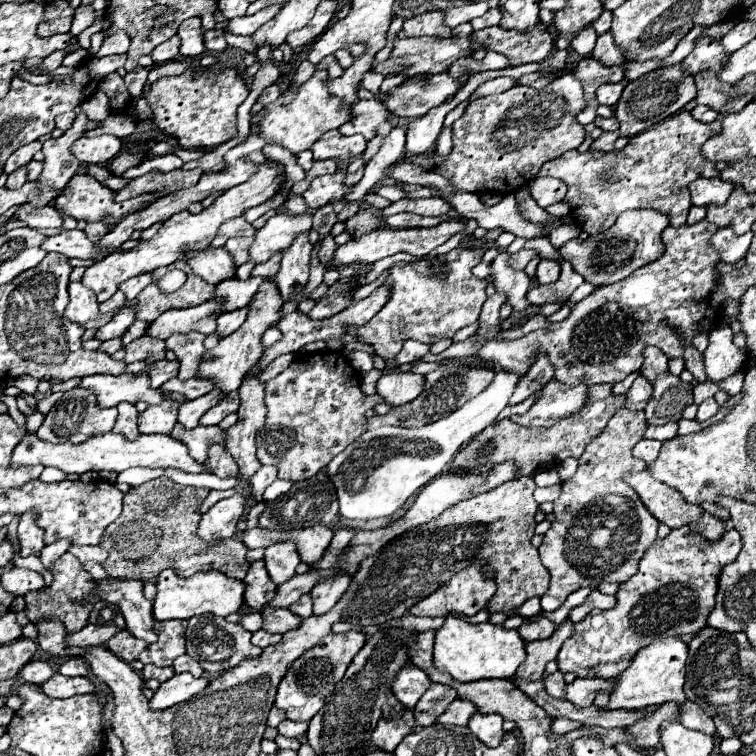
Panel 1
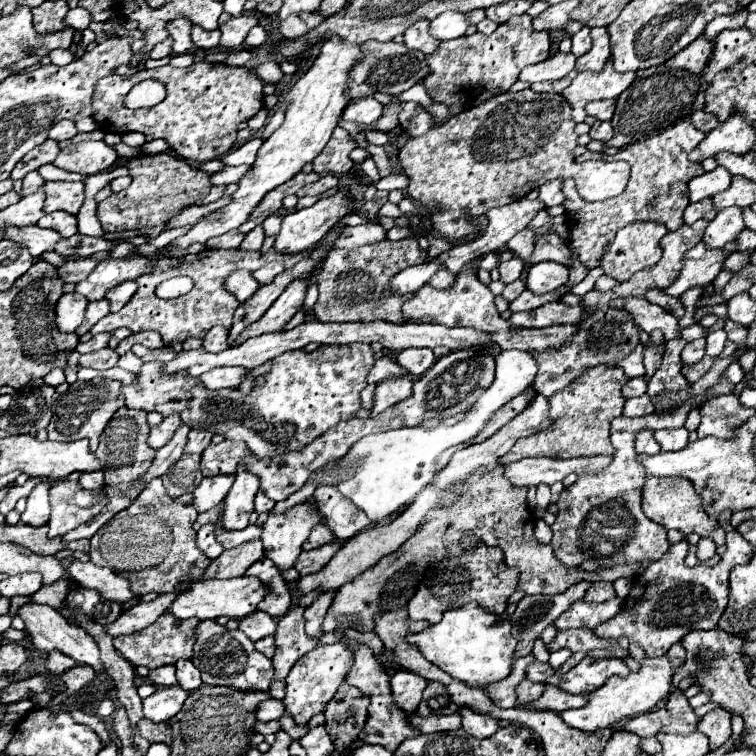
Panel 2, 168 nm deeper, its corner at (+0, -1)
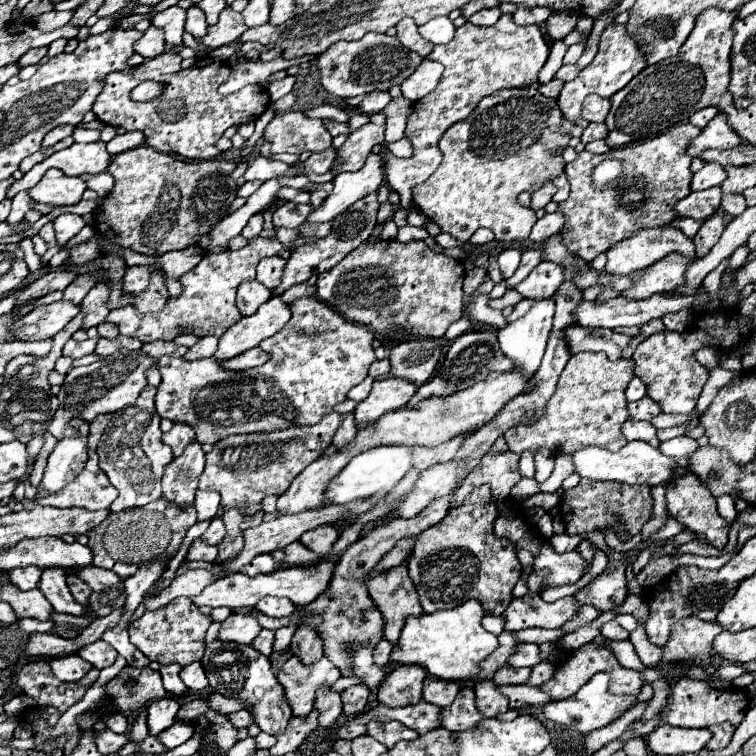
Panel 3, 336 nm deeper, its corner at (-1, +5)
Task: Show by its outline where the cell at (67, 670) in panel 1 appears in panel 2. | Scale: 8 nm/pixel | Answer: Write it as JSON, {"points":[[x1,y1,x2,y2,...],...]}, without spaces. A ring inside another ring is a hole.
{"points":[[56,650,52,654,48,654,48,658,46,658,46,668,52,674,62,674,62,672,74,668,74,666,76,666,76,662,72,662,72,658,68,658,66,654,60,654]]}

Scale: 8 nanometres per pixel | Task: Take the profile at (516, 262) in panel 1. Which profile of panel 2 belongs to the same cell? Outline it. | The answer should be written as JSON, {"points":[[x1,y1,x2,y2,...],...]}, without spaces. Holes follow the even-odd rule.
{"points":[[514,256,514,258,508,260,508,262,500,262,498,270,500,270,500,280,502,280,504,284,510,284,510,282,514,282,516,278,522,276,524,262,520,262,520,258]]}

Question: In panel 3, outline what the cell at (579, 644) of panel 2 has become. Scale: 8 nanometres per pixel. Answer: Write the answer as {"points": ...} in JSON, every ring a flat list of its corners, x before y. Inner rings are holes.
{"points":[[607,640,605,646,615,652,615,658,625,666,625,668,631,668,631,670,643,670,645,666,641,664,639,656,635,654,635,648,629,640]]}

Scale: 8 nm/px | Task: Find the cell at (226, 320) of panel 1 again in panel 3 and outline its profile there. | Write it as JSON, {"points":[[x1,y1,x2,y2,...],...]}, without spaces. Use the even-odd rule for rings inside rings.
{"points":[[203,336,203,338,199,338,199,342,195,346,191,346,183,358,185,360,199,360,199,358,213,356,217,352,217,340,219,338,215,338,215,336]]}

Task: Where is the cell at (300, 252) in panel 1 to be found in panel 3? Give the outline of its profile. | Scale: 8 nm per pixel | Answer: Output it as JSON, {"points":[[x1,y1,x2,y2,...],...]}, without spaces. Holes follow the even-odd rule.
{"points":[[281,296,267,300,255,314,243,316,233,328,229,328,219,338,219,350,215,352,217,360,229,360,249,348,259,346,261,340,279,332,291,320,291,308]]}

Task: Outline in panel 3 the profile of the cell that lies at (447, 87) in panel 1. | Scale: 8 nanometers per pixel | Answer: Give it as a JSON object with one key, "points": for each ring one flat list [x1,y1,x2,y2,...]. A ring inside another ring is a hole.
{"points":[[367,122,359,130,351,132,347,142,341,146,341,150,337,150,337,154,343,156,343,164,333,168,333,170,335,172,359,170,365,164,367,156,371,154,373,146,383,142,383,134,385,134,385,126,379,126,373,122]]}

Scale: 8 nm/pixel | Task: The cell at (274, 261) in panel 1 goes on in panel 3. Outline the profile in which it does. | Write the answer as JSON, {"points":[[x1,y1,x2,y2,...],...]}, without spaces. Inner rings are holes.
{"points":[[265,258,259,262,257,280,265,284,269,290,273,290,281,282,281,272,285,268,285,258]]}

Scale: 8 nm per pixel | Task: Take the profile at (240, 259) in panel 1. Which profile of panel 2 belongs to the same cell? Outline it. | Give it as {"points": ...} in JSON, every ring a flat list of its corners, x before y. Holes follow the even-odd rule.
{"points":[[258,224,254,230,250,230,244,236,240,248,244,248,244,250,260,250,262,242,264,242,264,228,262,228,262,224]]}

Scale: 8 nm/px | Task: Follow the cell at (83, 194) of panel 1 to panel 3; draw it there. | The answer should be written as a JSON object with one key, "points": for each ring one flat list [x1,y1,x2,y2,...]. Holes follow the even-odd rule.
{"points":[[51,168,45,172,41,182,29,190,29,194,35,202,51,206,67,206,81,202,85,190,87,184,81,178,69,178,61,170]]}

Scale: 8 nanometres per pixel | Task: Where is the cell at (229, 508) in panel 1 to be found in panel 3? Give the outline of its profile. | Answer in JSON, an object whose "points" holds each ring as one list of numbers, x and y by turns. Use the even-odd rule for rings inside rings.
{"points":[[201,538,193,540,191,548,189,548,189,554,187,554,187,560,205,560,205,562,215,562,217,558,217,546,211,546,207,542,203,542]]}

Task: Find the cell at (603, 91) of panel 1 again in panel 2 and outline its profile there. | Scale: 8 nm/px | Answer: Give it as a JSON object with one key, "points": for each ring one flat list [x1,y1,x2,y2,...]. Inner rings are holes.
{"points":[[596,100,586,106,586,112,588,112,588,116,604,122,604,120,612,118,614,108,616,108,616,100]]}

